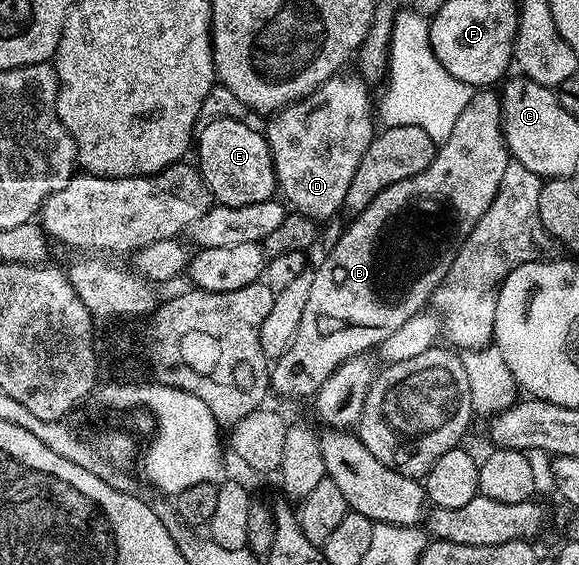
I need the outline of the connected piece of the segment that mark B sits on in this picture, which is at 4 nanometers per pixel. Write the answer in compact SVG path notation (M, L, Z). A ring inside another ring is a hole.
M478 89L474 93L473 99L467 104L467 108L463 108L459 120L455 120L455 128L451 128L451 136L447 136L447 140L438 145L435 160L431 160L428 168L407 180L399 180L399 184L391 184L391 188L379 192L379 196L375 196L375 200L371 200L371 204L367 204L365 211L348 223L349 227L342 232L341 239L333 246L333 251L318 264L317 271L312 271L311 288L307 292L307 305L303 308L303 320L299 320L299 332L295 332L295 340L291 340L287 352L283 352L283 356L279 356L272 363L269 371L269 384L272 393L282 394L285 398L312 399L316 395L317 389L327 380L327 376L331 376L331 372L341 366L341 363L346 362L348 358L364 355L369 352L365 350L371 349L372 346L373 349L380 347L381 342L387 340L387 336L391 336L391 332L395 332L395 328L403 328L403 324L407 324L407 320L411 320L411 316L422 313L430 303L437 285L447 276L447 272L457 255L457 250L464 242L465 237L475 228L475 224L479 224L479 220L483 216L483 212L487 212L491 200L495 200L495 192L499 192L499 180L503 180L503 172L507 172L509 161L511 161L511 155L505 146L505 134L501 130L500 97L492 89Z

